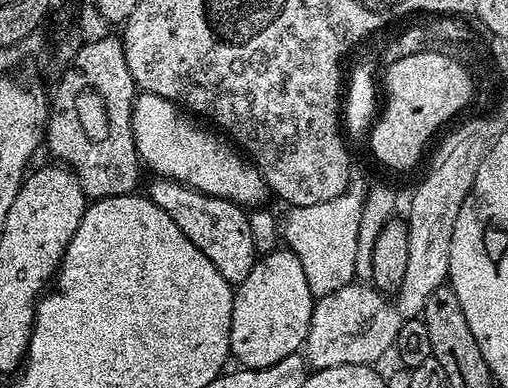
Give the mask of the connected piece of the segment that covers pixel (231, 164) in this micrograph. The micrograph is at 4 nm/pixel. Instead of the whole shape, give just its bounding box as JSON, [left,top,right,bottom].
[132,92,268,208]

